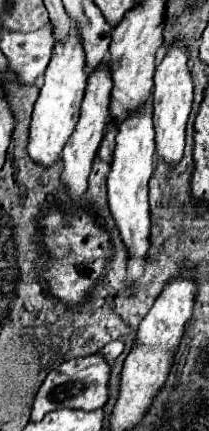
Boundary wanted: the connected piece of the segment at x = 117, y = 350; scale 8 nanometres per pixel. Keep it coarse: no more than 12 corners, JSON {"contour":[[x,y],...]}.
{"contour":[[109,342],[99,354],[113,360],[123,352],[123,342]]}

